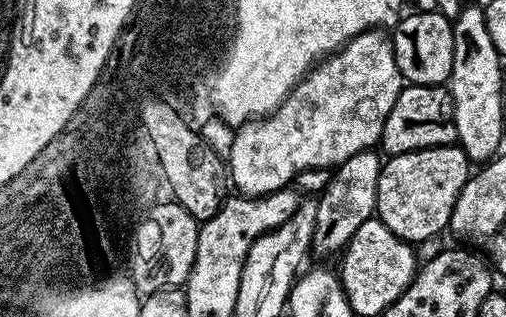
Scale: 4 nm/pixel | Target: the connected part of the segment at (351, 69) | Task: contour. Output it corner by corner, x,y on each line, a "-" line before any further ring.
369,28
351,37
335,53
309,69
273,113
247,121
235,130
232,150
226,153
226,165
234,189
236,185
235,192
245,197
262,197
291,186
302,171
335,167
350,159
350,155
371,150
379,142
386,115
390,115
390,107
394,107
405,84
406,80
395,62
391,36
383,28

